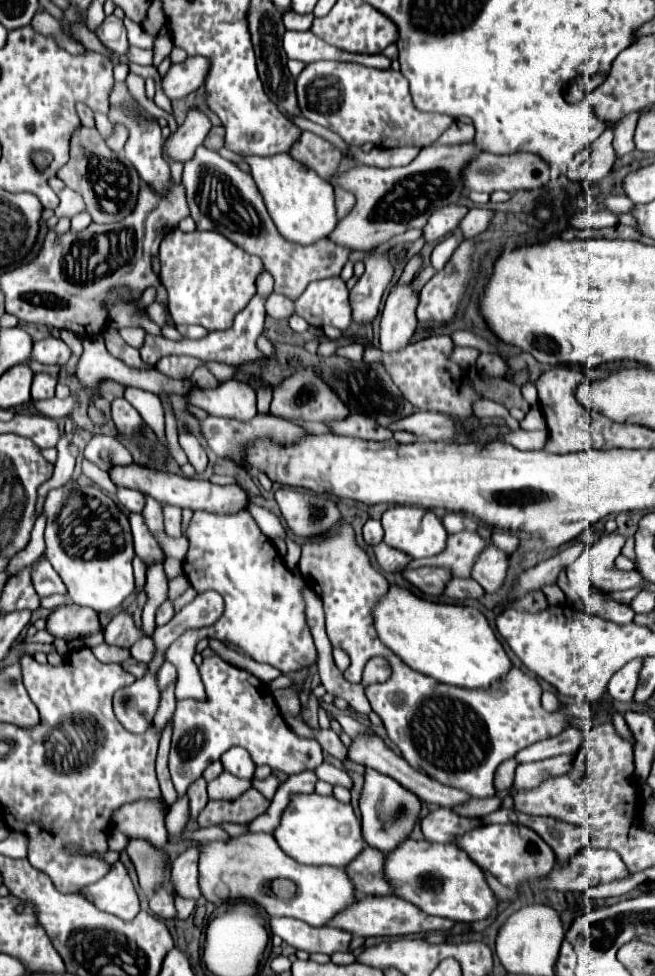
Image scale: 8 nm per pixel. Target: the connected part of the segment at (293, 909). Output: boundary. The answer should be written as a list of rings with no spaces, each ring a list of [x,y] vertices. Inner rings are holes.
[[[244,833],[228,841],[200,843],[200,891],[206,901],[220,905],[236,899],[252,901],[270,917],[294,917],[308,925],[326,925],[332,915],[340,913],[354,901],[354,887],[346,873],[338,867],[302,865],[278,849],[276,839],[268,833]],[[274,879],[290,879],[296,883],[292,899],[278,899],[270,891]]]

